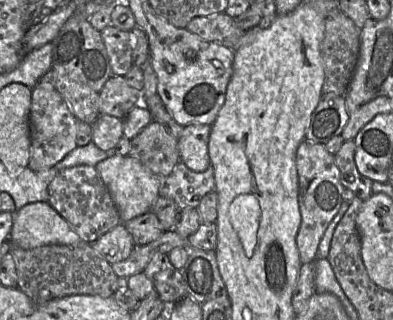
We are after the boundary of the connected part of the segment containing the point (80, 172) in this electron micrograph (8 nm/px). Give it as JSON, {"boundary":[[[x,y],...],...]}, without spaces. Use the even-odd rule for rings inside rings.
{"boundary":[[[78,165],[63,169],[49,183],[48,194],[48,203],[68,222],[83,242],[91,244],[122,222],[107,187],[93,166]]]}

